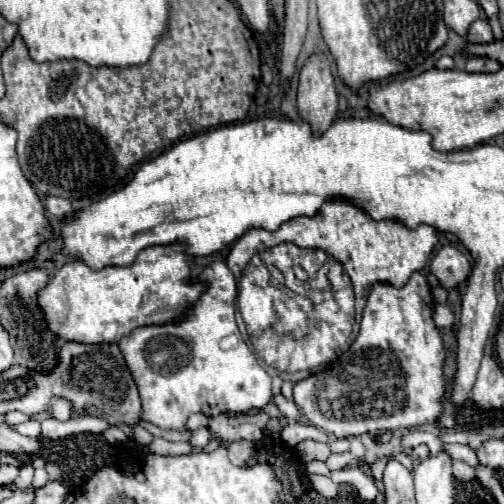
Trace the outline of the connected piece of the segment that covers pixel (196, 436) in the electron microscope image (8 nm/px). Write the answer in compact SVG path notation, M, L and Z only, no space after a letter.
M196 429L192 433L192 437L188 439L188 443L192 445L192 449L204 449L204 445L210 441L210 431L208 429Z

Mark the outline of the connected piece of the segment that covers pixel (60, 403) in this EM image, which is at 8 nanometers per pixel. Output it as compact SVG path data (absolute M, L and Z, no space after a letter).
M52 399L52 417L58 421L70 419L70 403L66 399Z

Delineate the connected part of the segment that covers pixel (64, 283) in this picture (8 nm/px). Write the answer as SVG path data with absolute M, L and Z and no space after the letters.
M182 245L148 247L128 267L92 271L82 261L66 263L50 283L38 291L38 305L48 329L64 341L118 343L136 327L178 319L204 291L192 273Z

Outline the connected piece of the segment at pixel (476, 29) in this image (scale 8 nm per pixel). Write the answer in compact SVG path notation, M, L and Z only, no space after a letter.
M474 21L468 35L466 35L466 41L468 43L492 43L494 41L494 35L492 35L492 29L488 25L488 21Z

